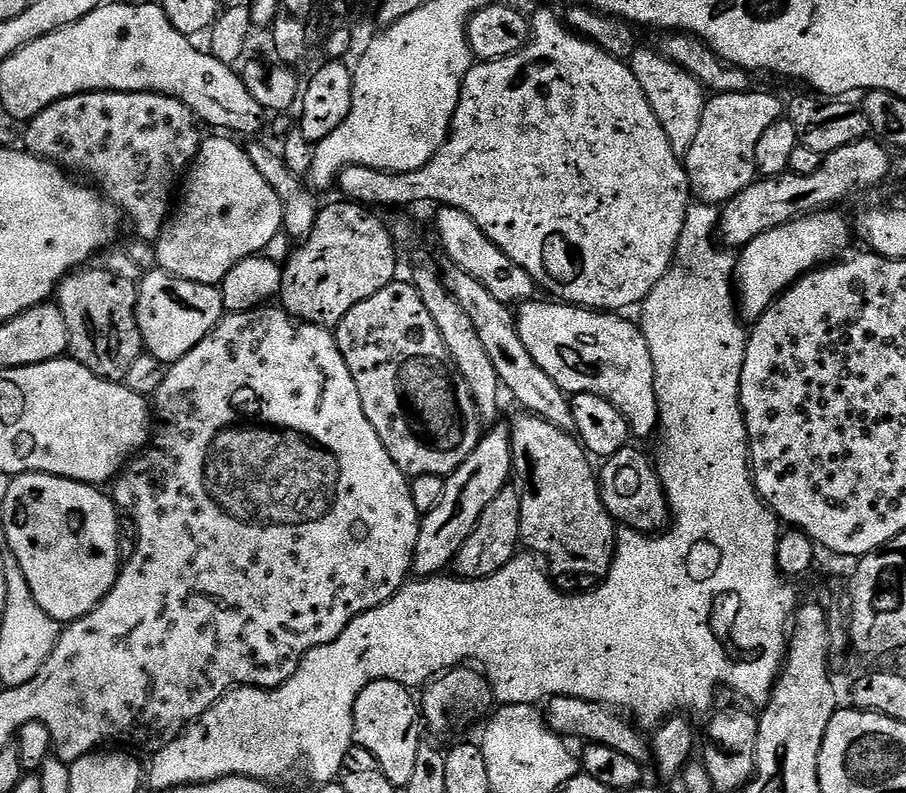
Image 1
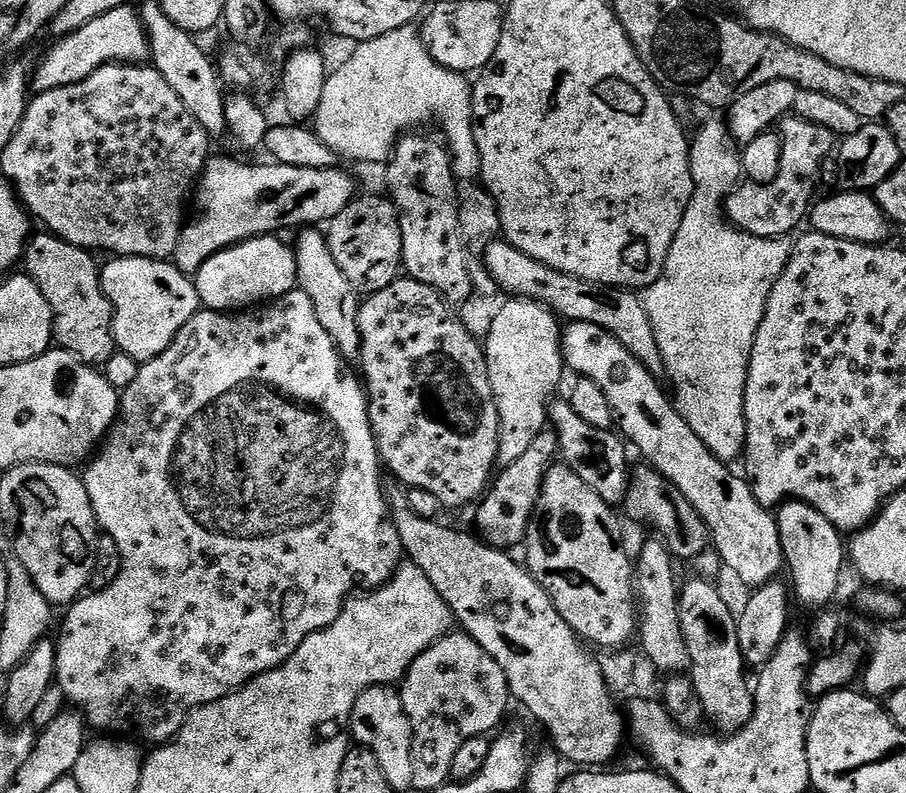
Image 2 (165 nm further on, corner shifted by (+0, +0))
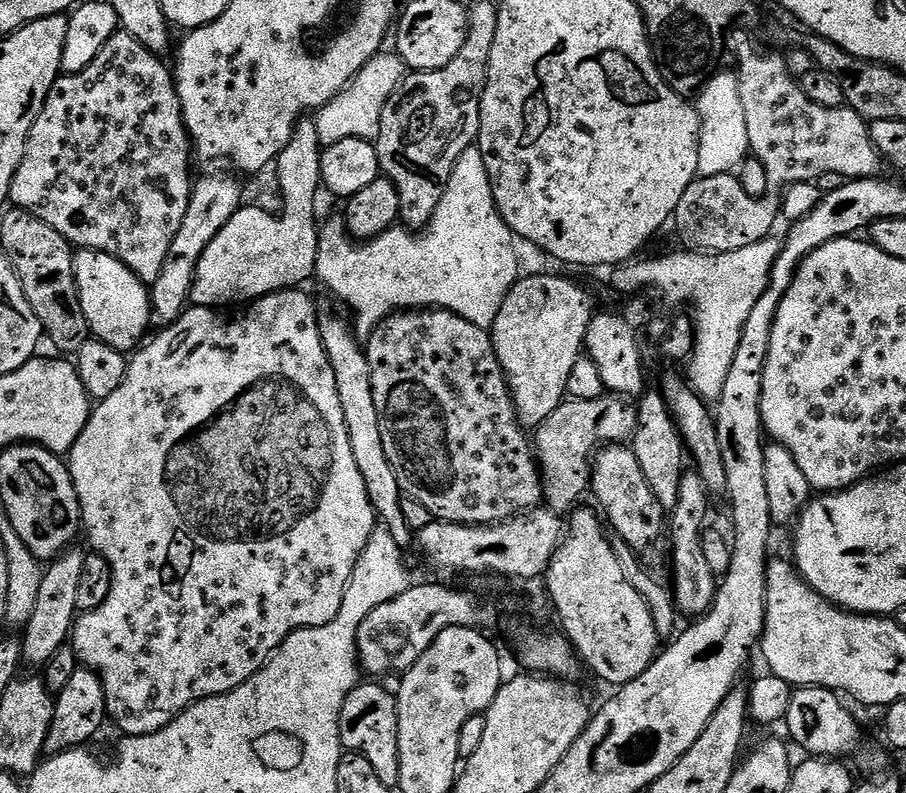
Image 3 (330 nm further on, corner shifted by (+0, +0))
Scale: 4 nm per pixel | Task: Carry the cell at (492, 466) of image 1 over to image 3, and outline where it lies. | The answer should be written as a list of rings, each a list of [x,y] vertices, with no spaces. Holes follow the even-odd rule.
[[[527,276],[517,280],[502,302],[490,335],[520,423],[535,430],[568,396],[566,381],[574,362],[585,351],[584,339],[594,307],[587,290],[564,276]]]

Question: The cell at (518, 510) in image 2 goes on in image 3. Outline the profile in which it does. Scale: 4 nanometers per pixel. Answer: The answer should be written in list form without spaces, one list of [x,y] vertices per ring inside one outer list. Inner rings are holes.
[[[615,394],[593,400],[565,398],[534,432],[536,462],[544,482],[544,500],[552,512],[568,514],[581,503],[592,483],[592,461],[601,446],[620,446],[631,437],[636,414],[631,403]]]

